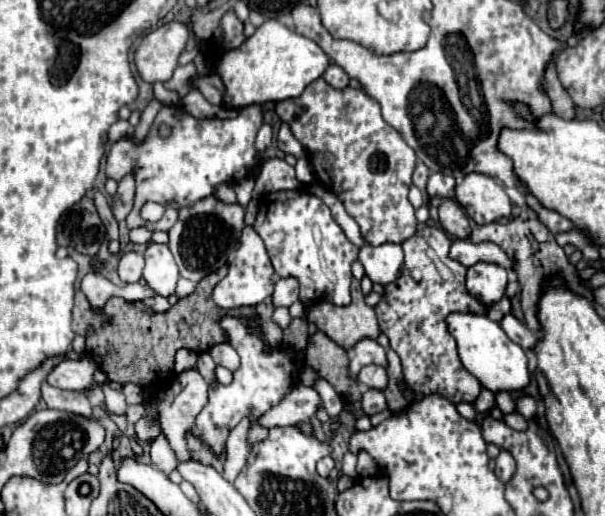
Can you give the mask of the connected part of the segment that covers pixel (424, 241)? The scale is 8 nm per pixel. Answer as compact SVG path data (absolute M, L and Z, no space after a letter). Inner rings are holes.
M425 225L411 239L403 241L401 247L405 251L403 271L397 281L385 287L385 295L375 311L381 331L389 337L391 349L401 357L405 385L421 395L439 393L453 403L471 403L481 393L481 383L461 365L445 317L451 311L483 315L487 307L465 291L463 265L449 257L451 241L441 227Z

